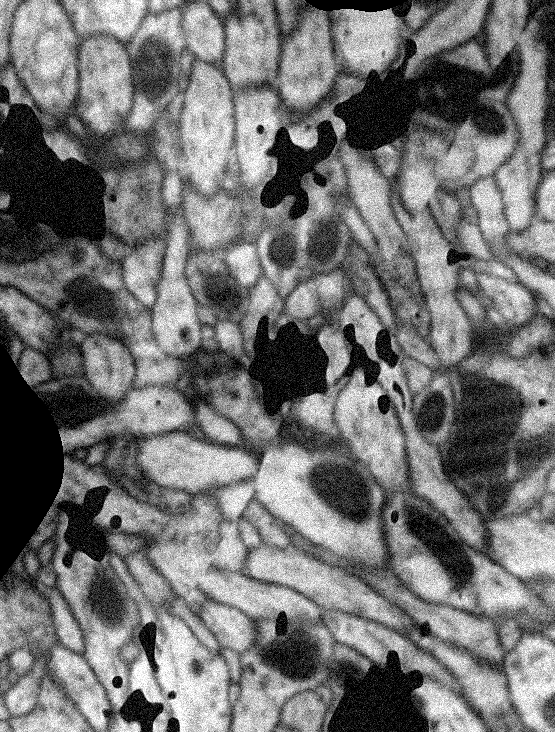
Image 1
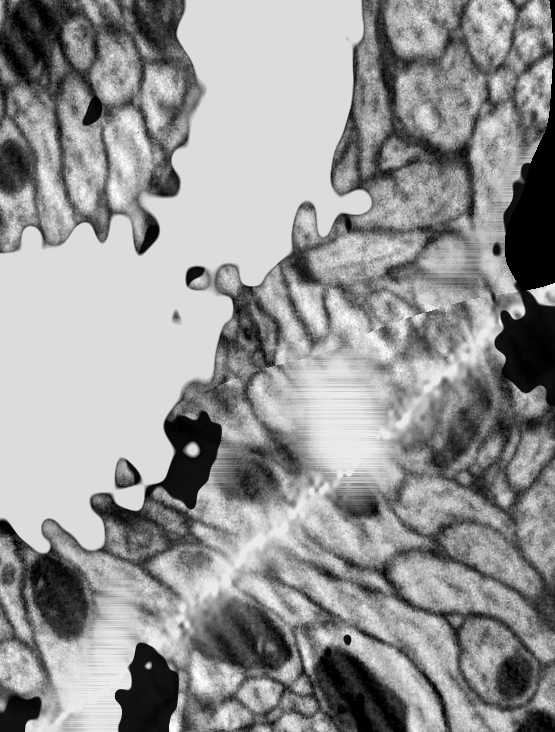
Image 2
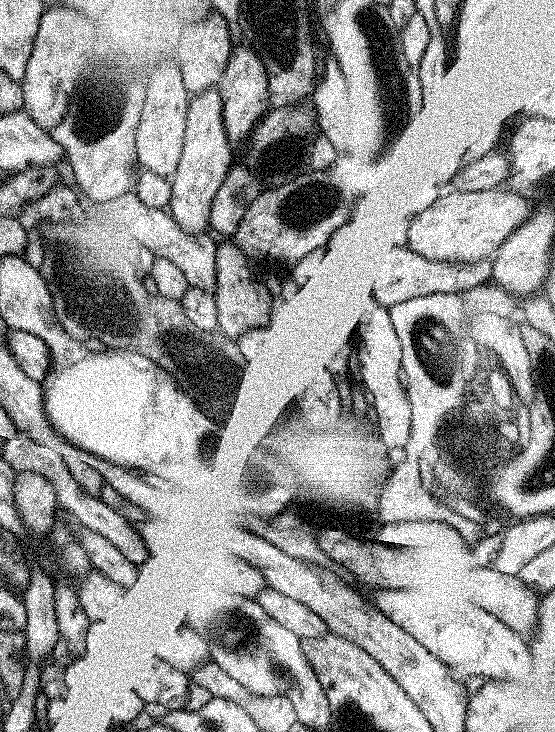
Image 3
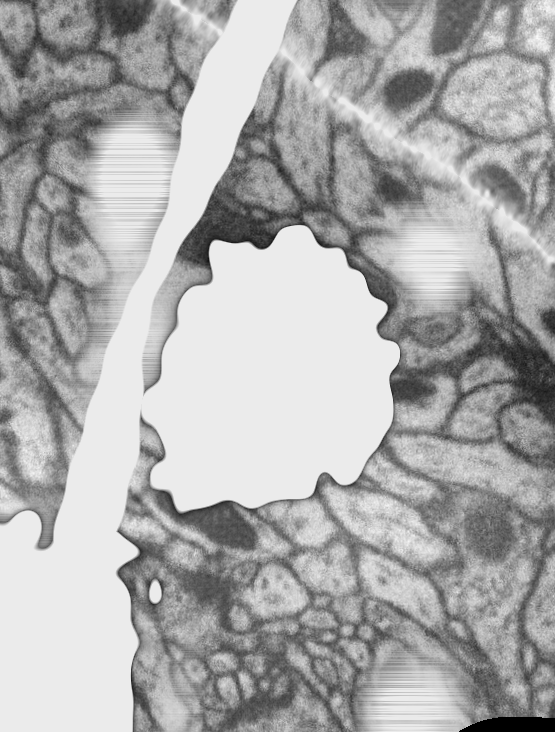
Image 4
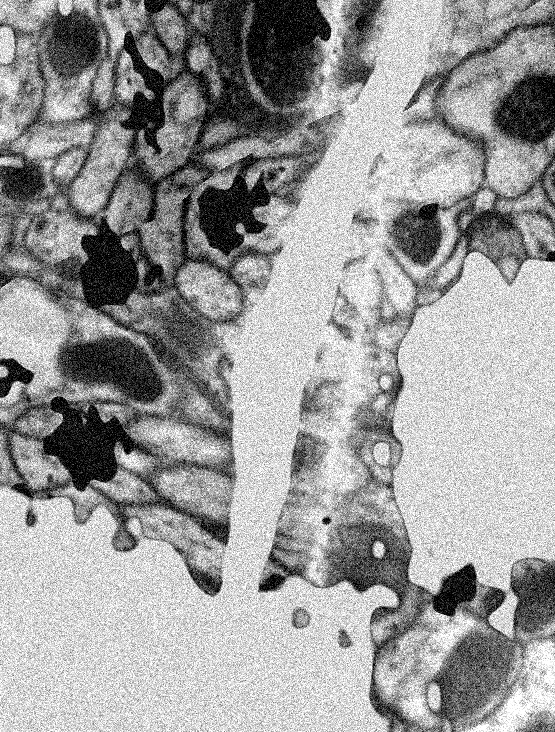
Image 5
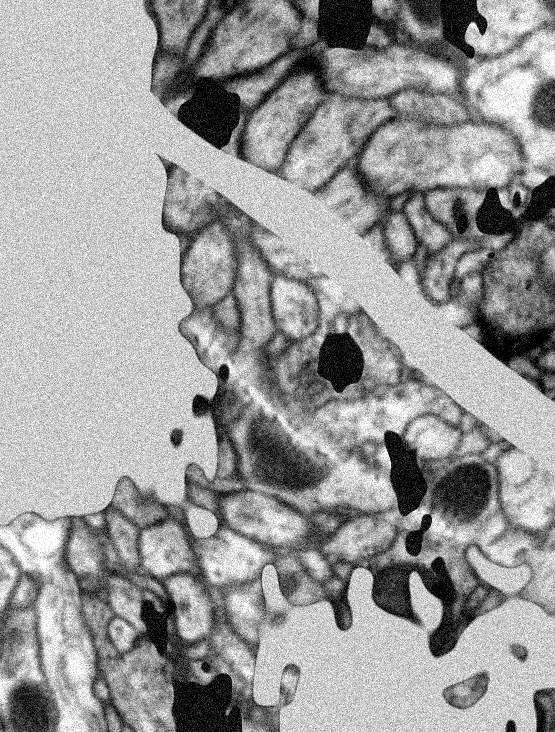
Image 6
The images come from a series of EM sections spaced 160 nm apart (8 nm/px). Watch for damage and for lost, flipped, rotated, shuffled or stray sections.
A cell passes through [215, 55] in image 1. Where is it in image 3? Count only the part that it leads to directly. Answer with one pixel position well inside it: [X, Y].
[191, 1]

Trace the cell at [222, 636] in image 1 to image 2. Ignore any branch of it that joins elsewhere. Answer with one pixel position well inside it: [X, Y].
[145, 626]

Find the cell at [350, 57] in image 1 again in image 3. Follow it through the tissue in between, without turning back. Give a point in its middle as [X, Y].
[387, 99]

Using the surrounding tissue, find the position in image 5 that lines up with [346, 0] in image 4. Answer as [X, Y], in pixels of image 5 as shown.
[227, 87]

